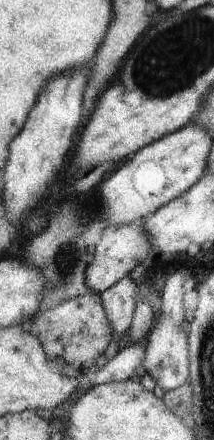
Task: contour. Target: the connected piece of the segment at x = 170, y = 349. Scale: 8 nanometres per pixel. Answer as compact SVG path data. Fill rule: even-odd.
M177 268L177 270L170 273L163 290L161 290L159 312L157 312L157 316L154 316L152 328L145 340L147 348L143 364L146 373L153 378L155 384L164 392L183 386L188 378L187 338L186 333L181 328L184 321L184 307L181 297L186 290L195 289L198 285L195 284L189 270L185 270L185 268Z

